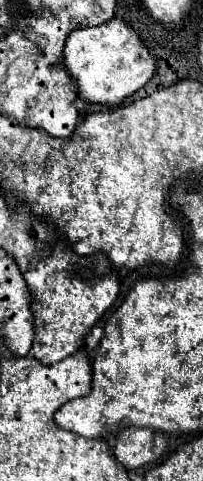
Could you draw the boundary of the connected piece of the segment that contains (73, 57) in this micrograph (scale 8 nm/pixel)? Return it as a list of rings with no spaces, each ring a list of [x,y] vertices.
[[[117,17],[91,29],[71,31],[63,49],[63,63],[77,83],[81,99],[109,107],[139,91],[155,73],[155,57],[137,37],[135,29]]]

